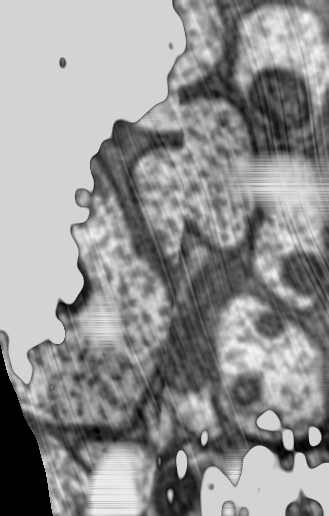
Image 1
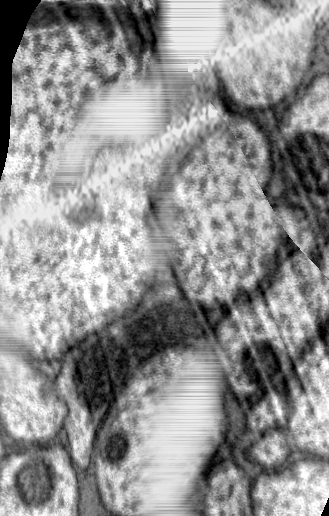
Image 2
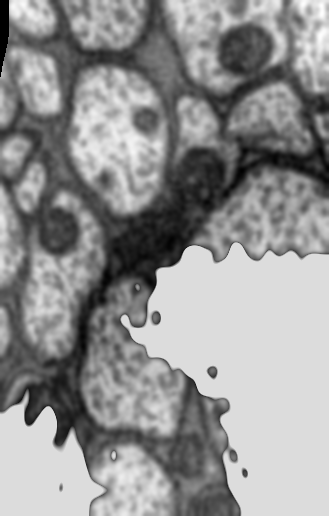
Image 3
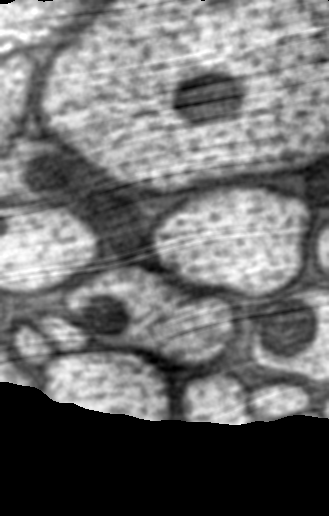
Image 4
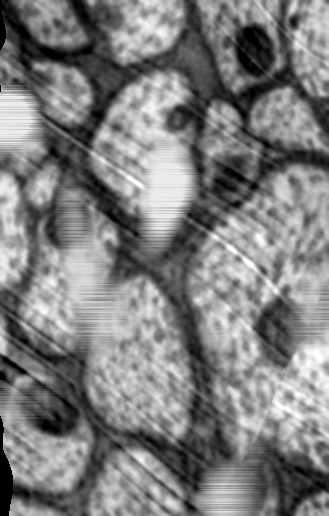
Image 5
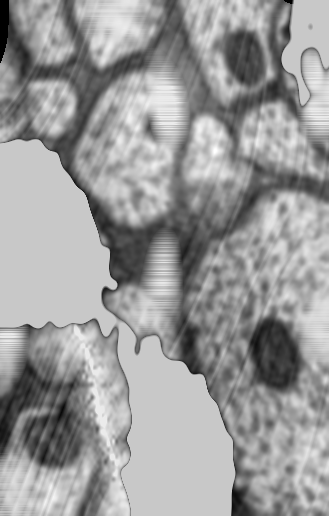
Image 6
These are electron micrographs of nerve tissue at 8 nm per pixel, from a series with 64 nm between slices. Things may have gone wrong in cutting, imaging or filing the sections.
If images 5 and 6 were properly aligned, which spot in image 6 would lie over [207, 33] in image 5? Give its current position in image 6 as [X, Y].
[193, 35]

